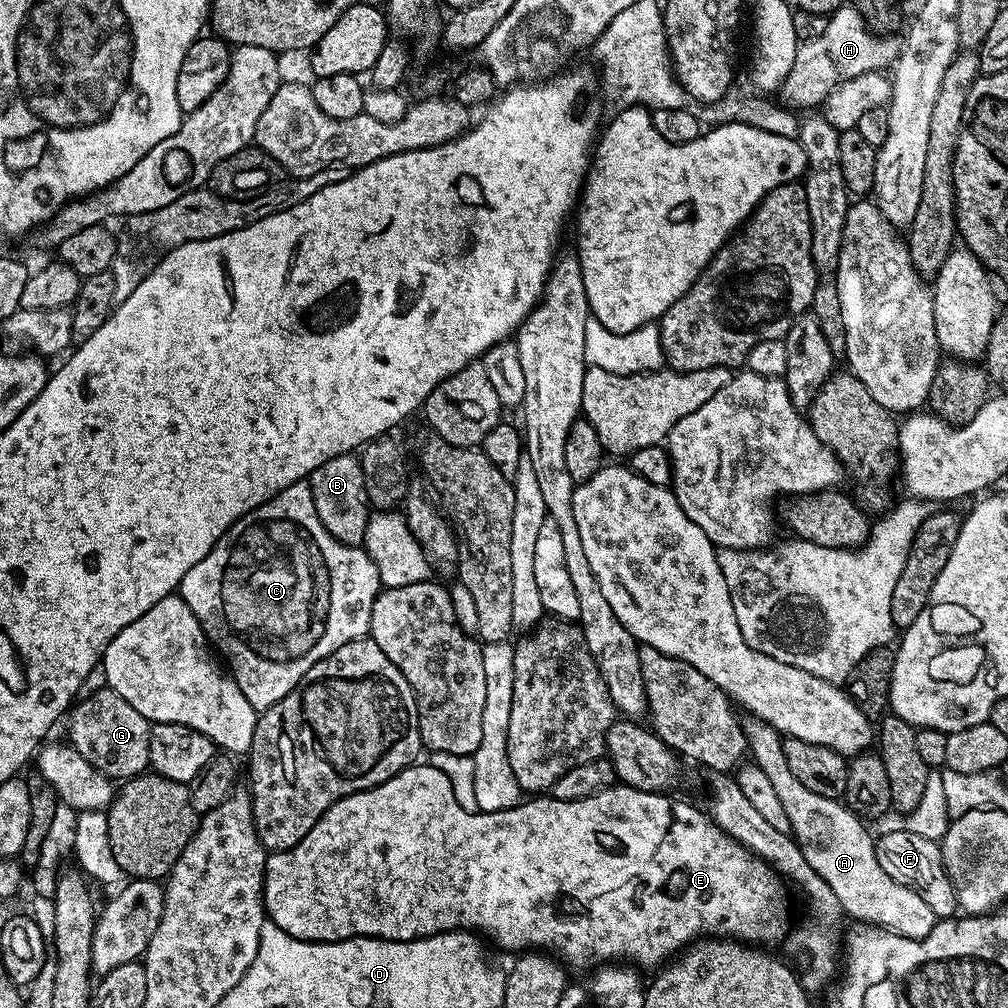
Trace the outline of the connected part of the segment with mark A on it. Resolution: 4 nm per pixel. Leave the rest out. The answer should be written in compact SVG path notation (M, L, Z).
M755 718L745 719L742 724L744 736L748 739L747 751L752 752L751 759L760 767L762 774L770 778L770 783L774 785L774 791L778 793L778 799L782 802L782 810L786 810L786 818L790 818L792 827L791 835L797 844L800 845L802 854L810 866L814 866L814 874L834 890L834 898L838 898L841 909L845 913L849 912L854 916L854 920L863 922L869 926L884 928L888 932L893 932L906 938L915 940L925 940L934 930L938 917L930 906L926 906L926 898L922 898L915 888L906 886L902 882L894 882L882 866L878 866L878 854L876 853L876 842L873 833L864 826L865 821L848 808L847 804L840 800L822 798L822 794L814 794L814 790L806 790L794 774L790 774L790 766L786 766L786 754L784 753L784 740L775 728L771 728L765 720Z

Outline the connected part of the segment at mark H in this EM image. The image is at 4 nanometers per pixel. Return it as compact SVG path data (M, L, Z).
M853 6L838 9L828 20L829 25L821 37L797 43L794 66L790 66L790 74L786 74L778 89L780 100L793 109L806 107L808 110L812 108L811 104L819 105L840 84L858 78L860 74L887 69L895 65L900 55L901 41L892 34L876 35L864 24L864 17Z

